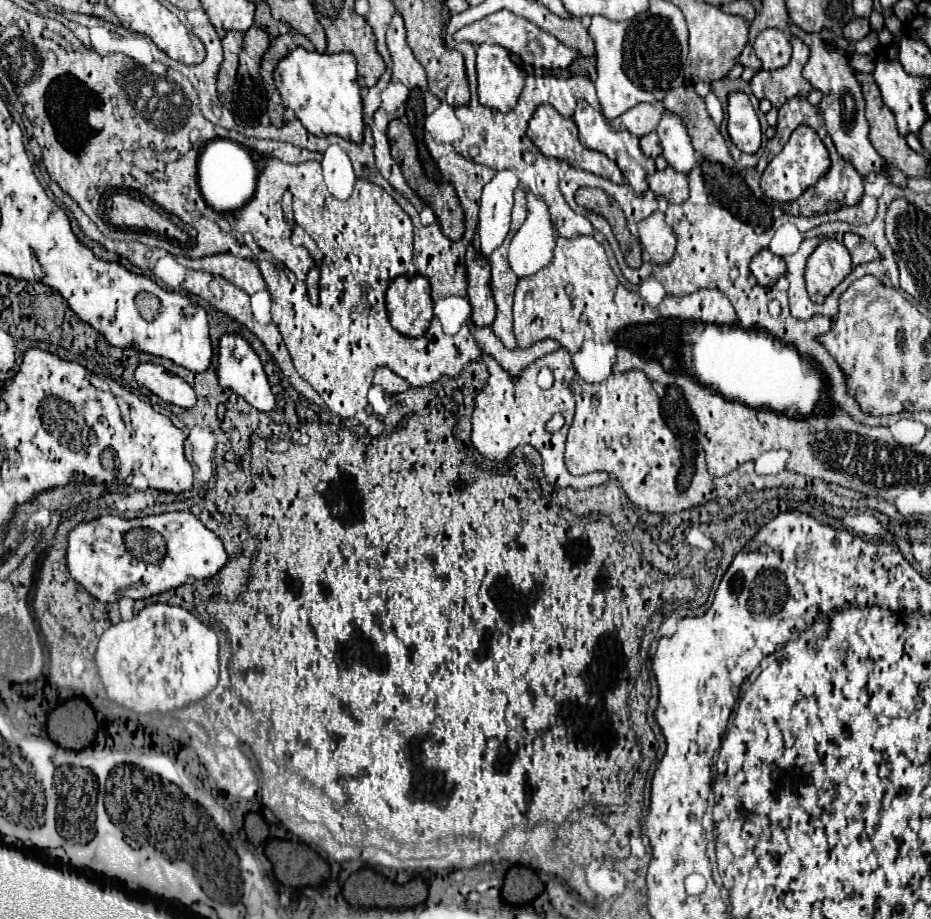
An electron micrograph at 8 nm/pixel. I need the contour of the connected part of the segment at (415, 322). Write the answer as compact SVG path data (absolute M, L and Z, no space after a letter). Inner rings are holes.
M424 275L396 277L386 291L388 319L392 327L408 337L420 337L432 321L432 287Z

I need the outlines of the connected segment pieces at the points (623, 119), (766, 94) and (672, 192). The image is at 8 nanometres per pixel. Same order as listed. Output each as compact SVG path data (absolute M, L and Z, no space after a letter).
M640 103L636 107L632 107L630 111L626 111L624 115L612 119L610 125L612 125L614 131L626 129L626 131L630 131L636 137L644 137L644 135L656 131L660 115L662 115L662 111L656 105Z
M792 37L790 43L794 53L784 69L776 71L760 69L750 81L756 99L768 99L776 109L780 109L788 99L806 97L812 91L812 86L802 77L802 67L810 57L810 49L798 37Z
M674 167L656 171L648 175L648 185L654 195L666 197L670 203L682 203L688 199L688 181L684 173L678 173Z

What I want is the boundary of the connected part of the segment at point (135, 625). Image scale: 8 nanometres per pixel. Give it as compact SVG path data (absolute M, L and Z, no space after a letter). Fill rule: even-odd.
M154 603L134 619L106 629L96 649L96 665L110 701L136 713L166 713L200 701L218 683L218 637L190 611Z

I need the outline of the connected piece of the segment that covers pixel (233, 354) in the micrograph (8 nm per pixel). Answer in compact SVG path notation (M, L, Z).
M222 335L218 343L218 383L236 395L240 395L244 401L248 401L258 411L274 411L274 395L268 385L268 377L262 369L262 363L258 355L252 351L252 347L240 337L240 335Z

